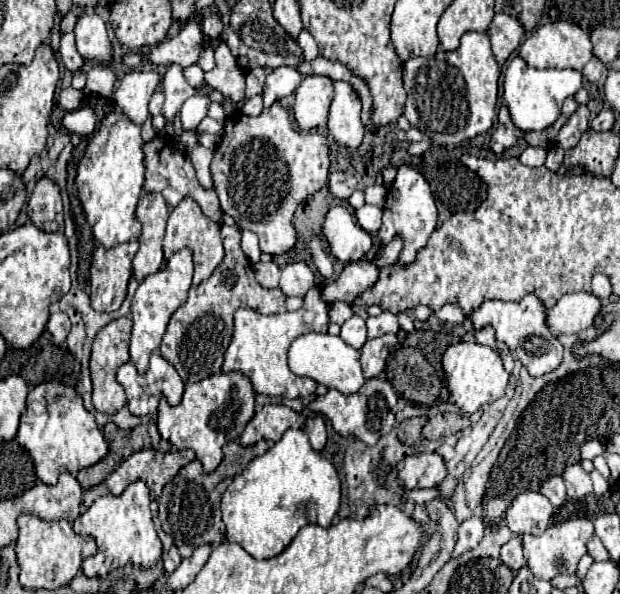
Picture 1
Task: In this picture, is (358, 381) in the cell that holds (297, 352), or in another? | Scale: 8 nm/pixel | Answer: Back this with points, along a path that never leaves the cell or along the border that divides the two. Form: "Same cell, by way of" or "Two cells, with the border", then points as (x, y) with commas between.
Same cell, by way of (354, 367)

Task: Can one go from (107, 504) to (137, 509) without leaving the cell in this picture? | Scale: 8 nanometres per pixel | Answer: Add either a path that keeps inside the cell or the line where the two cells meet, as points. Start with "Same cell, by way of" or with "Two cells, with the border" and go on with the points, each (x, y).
Same cell, by way of (134, 507)

